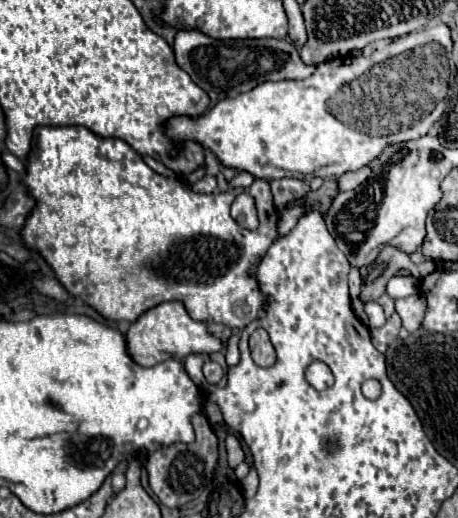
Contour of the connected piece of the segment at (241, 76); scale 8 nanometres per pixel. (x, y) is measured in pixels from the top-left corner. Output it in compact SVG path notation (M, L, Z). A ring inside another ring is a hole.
M177 30L175 34L177 64L205 92L217 94L217 100L253 90L267 80L303 80L315 72L315 66L305 66L297 48L289 40L213 40L201 30Z

